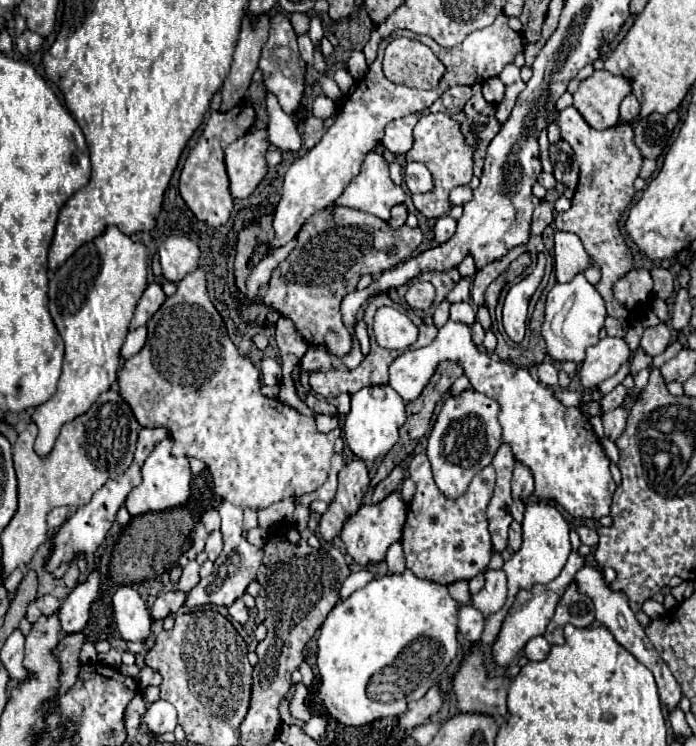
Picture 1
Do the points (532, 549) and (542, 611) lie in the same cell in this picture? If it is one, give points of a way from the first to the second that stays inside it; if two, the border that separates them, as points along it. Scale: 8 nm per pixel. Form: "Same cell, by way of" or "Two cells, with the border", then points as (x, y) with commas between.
Two cells, with the border (504, 622), (509, 610), (515, 603), (516, 597), (522, 591), (531, 590), (535, 584), (548, 584), (551, 580), (557, 578), (565, 567), (571, 552)

